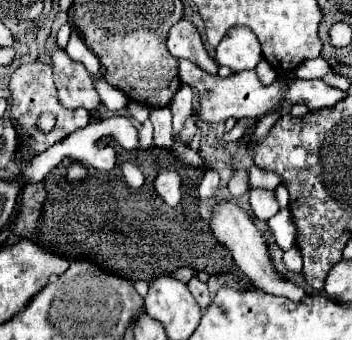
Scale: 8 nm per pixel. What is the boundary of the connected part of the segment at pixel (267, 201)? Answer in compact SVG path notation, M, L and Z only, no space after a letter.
M251 190L251 210L259 220L269 220L279 212L275 194L271 190Z

